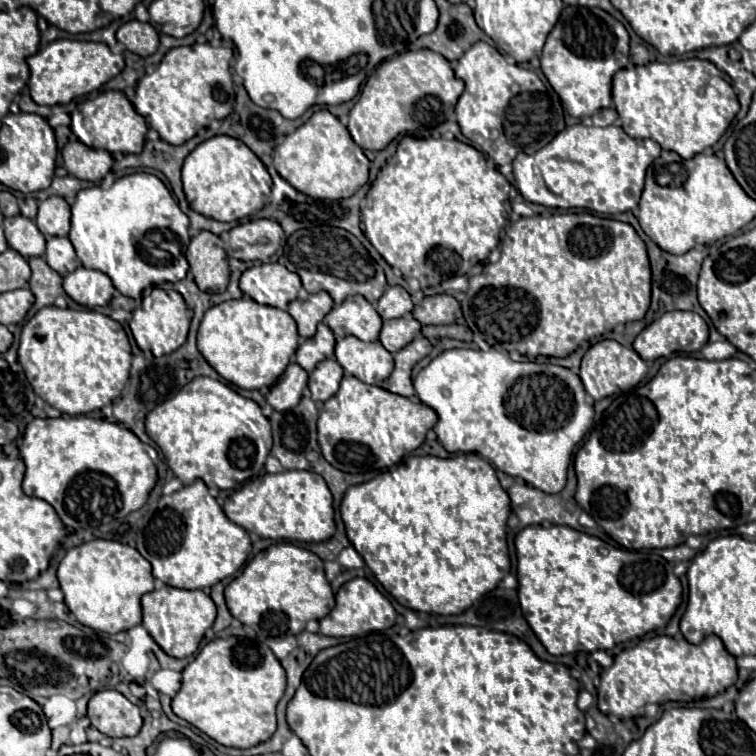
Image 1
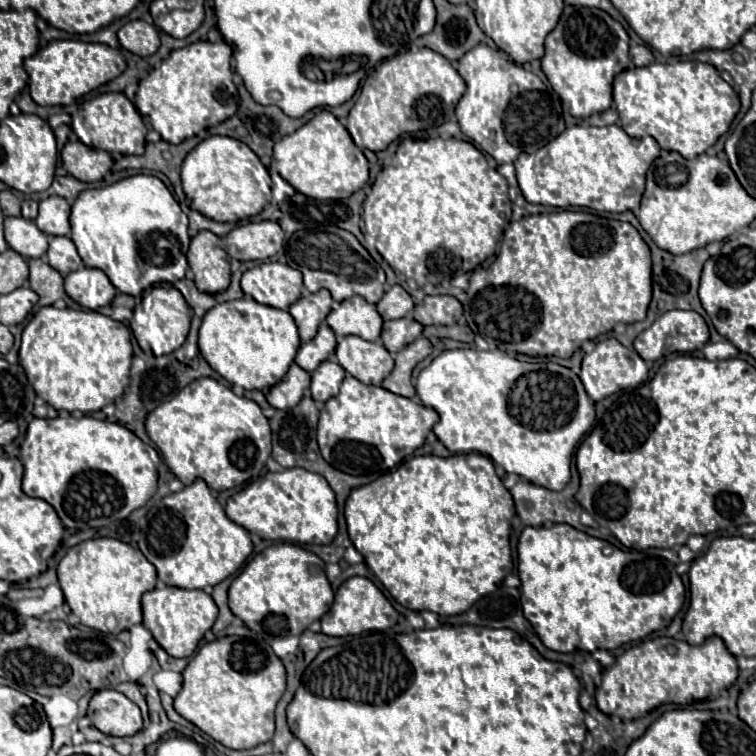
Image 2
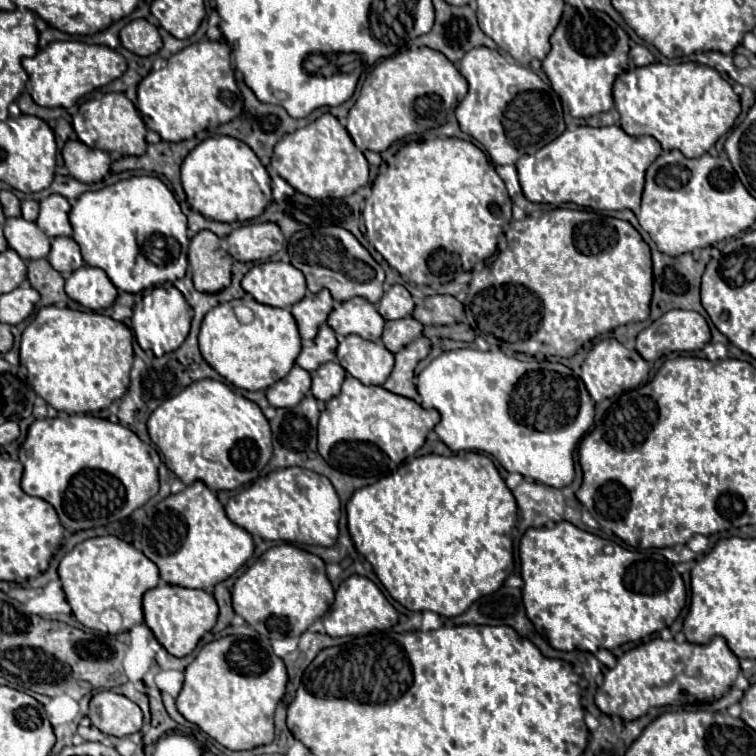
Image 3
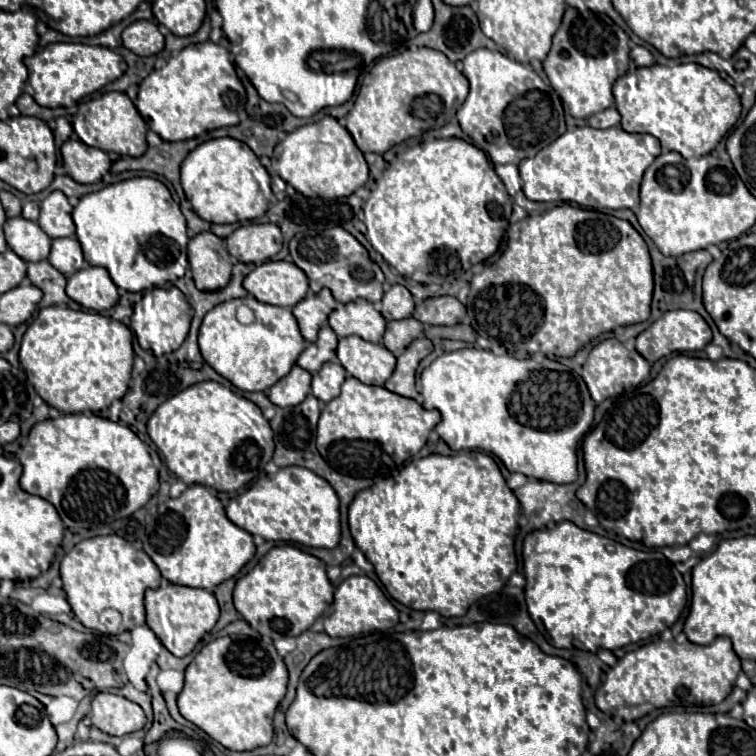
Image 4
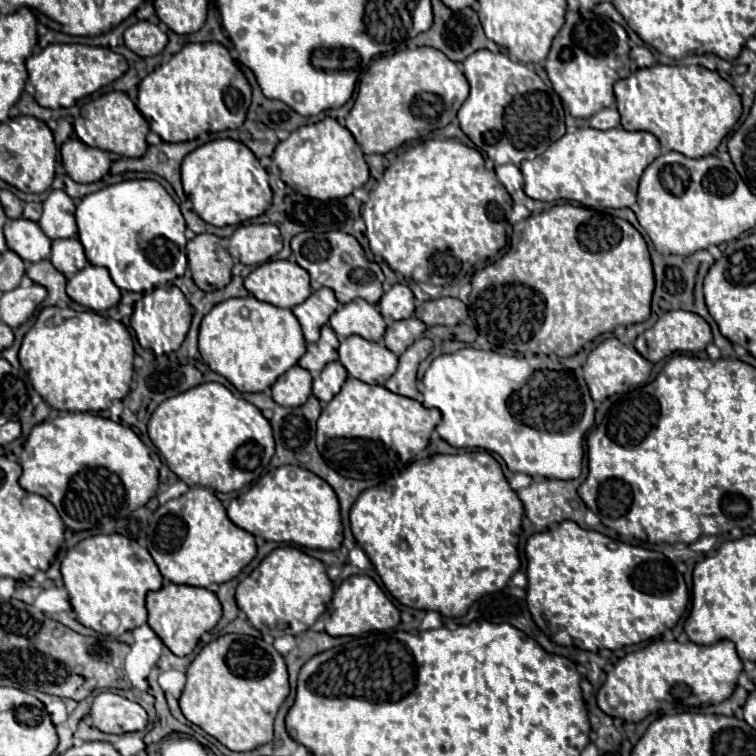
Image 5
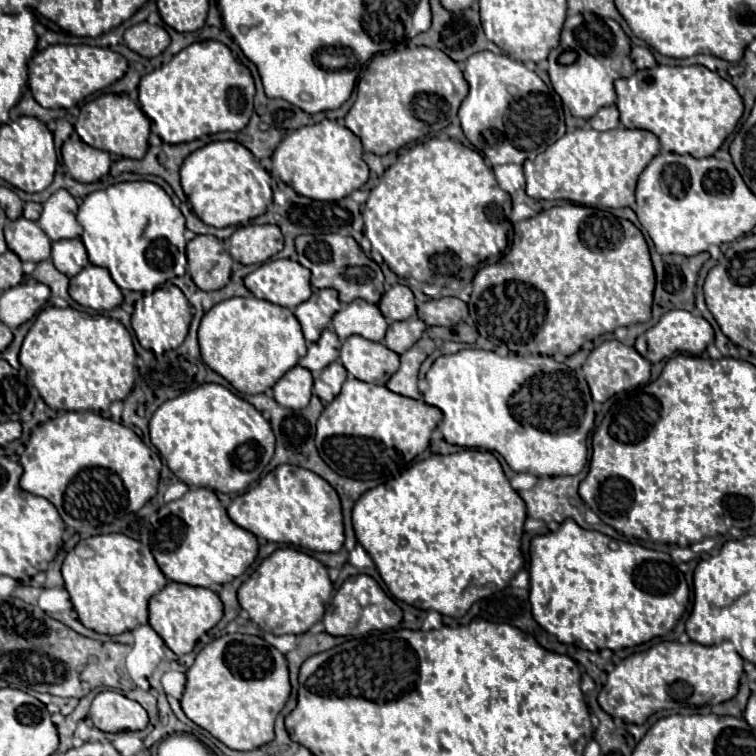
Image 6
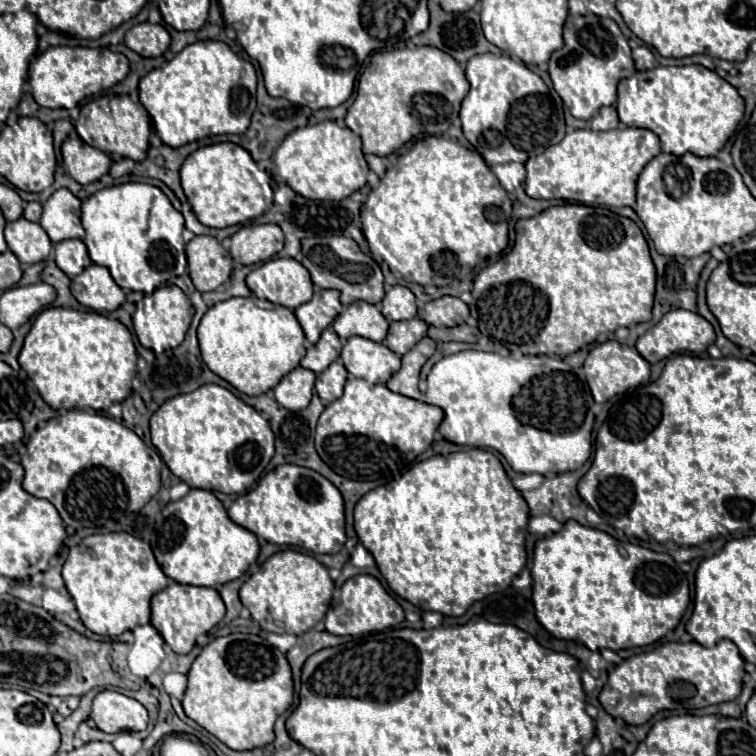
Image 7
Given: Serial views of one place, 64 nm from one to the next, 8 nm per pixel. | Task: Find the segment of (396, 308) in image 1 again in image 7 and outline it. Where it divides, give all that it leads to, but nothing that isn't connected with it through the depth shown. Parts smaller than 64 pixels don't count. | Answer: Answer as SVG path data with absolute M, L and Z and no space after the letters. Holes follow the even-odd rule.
M394 286L386 292L380 312L386 320L410 320L416 316L416 296L406 286Z

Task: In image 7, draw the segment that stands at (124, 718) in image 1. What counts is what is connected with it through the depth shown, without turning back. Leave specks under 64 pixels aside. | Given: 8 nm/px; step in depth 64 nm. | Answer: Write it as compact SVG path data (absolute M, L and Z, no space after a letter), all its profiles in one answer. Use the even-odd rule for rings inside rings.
M102 690L96 694L90 718L102 732L146 730L148 712L130 696L116 690Z

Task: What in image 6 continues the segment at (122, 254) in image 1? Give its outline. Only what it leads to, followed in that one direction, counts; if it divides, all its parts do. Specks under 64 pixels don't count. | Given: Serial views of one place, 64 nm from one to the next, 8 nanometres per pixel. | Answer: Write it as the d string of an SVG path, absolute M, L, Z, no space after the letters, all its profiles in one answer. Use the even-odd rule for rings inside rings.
M140 180L140 182L120 182L120 184L112 184L112 186L104 188L104 190L96 190L96 192L92 192L90 196L86 196L86 198L82 200L76 218L78 218L80 226L84 228L84 232L82 232L80 238L82 238L82 242L84 242L84 246L86 246L86 252L88 252L90 262L92 262L94 266L102 266L102 268L106 268L106 270L110 272L112 280L114 280L120 288L126 288L126 290L138 290L138 292L154 292L158 286L162 286L164 282L172 280L174 276L183 276L185 274L187 258L184 248L186 248L187 241L186 238L184 238L184 230L186 230L186 226L184 226L184 216L182 216L182 212L172 204L170 196L168 196L158 184L154 184L154 182L146 182L146 180Z

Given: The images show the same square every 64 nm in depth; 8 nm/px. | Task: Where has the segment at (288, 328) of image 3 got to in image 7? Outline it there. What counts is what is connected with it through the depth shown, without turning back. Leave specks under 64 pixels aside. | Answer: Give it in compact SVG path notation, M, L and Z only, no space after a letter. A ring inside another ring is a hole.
M256 296L214 304L198 326L198 342L206 366L248 396L260 396L274 388L306 354L306 338L294 312Z

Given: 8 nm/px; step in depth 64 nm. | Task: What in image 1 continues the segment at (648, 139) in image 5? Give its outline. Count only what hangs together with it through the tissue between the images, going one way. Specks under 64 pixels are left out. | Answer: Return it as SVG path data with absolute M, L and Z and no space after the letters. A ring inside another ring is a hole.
M574 124L564 128L550 144L546 144L536 154L518 154L512 162L516 188L524 200L550 206L550 208L586 208L600 214L618 214L626 210L636 210L640 192L644 188L646 168L660 156L660 146L654 140L634 140L620 126L584 126Z

